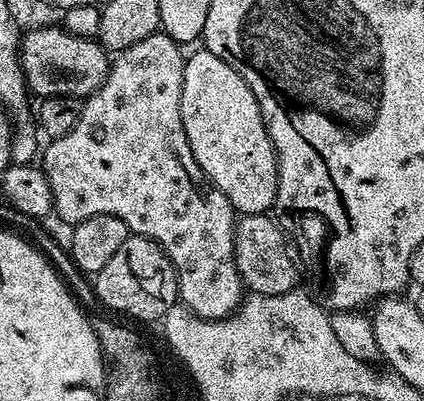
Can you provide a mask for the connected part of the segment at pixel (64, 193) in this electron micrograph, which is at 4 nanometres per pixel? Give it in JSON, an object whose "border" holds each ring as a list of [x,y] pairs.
{"border":[[[163,32],[146,36],[146,40],[138,40],[138,44],[130,44],[130,48],[119,51],[111,59],[106,80],[95,92],[83,99],[78,124],[74,124],[74,128],[70,132],[66,132],[64,136],[51,139],[45,150],[43,147],[42,158],[44,154],[44,162],[42,161],[42,169],[50,184],[55,217],[60,217],[62,221],[68,222],[67,224],[75,224],[99,214],[118,216],[125,222],[132,234],[141,234],[144,238],[154,240],[164,249],[176,273],[176,292],[179,301],[191,314],[197,314],[199,318],[229,318],[239,311],[242,299],[246,294],[244,281],[240,279],[240,273],[234,260],[234,236],[236,235],[238,215],[233,210],[230,200],[226,200],[224,193],[216,186],[211,185],[205,178],[198,160],[194,160],[194,152],[190,152],[190,140],[186,140],[186,128],[182,128],[182,108],[180,107],[182,104],[182,72],[184,71],[185,57],[181,43],[175,42],[169,34]]]}

